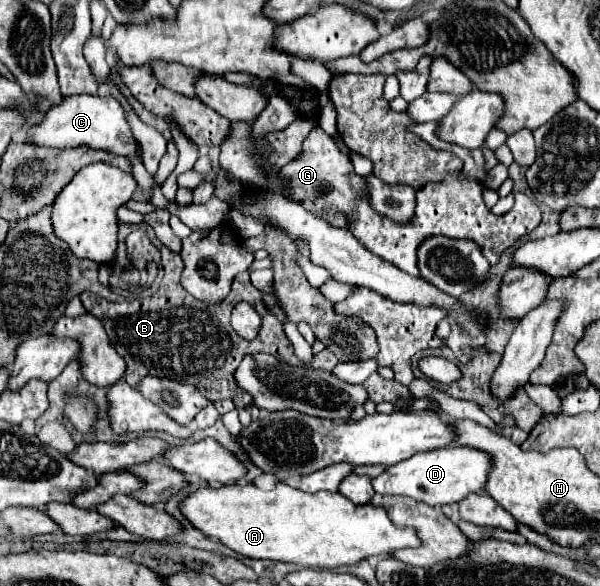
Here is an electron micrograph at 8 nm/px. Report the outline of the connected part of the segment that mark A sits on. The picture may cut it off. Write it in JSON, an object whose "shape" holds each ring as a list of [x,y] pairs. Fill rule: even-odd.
{"shape":[[[230,483],[218,489],[202,487],[202,489],[192,491],[188,497],[184,497],[178,507],[182,515],[196,529],[200,529],[206,537],[222,541],[228,549],[232,549],[234,553],[242,557],[274,559],[274,561],[296,563],[302,567],[312,567],[312,569],[334,569],[340,565],[354,565],[370,555],[390,555],[396,549],[418,547],[420,543],[414,531],[394,527],[394,523],[388,519],[382,507],[354,505],[350,499],[346,499],[340,493],[326,493],[326,491],[302,493],[300,489],[294,489],[286,483],[278,483],[270,491],[258,489],[252,483],[246,483],[246,485]]]}

